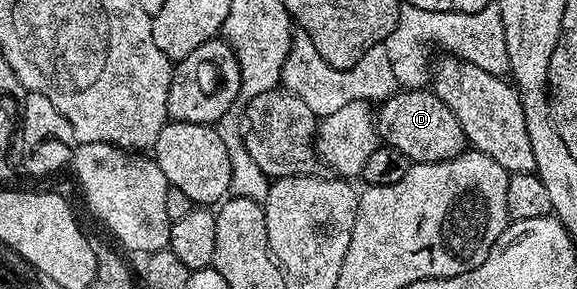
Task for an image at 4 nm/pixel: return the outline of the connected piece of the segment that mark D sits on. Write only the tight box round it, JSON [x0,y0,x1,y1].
[376,87,468,164]

